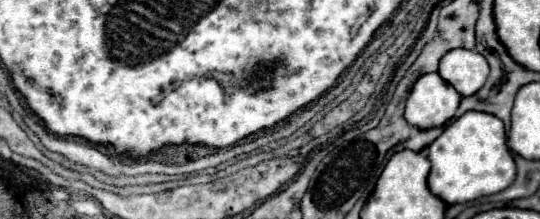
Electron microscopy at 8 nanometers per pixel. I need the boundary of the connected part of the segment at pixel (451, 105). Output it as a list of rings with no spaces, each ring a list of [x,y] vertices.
[[[424,74],[410,92],[404,118],[420,130],[444,126],[454,118],[458,104],[460,94],[448,82],[438,74]]]

